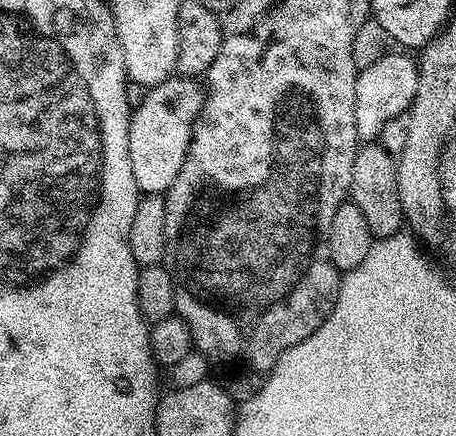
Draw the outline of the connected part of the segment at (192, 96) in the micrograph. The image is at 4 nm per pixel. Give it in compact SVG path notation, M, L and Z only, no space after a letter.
M171 76L158 86L145 91L140 104L133 107L128 128L128 156L132 160L132 176L143 195L165 195L176 180L180 164L190 147L194 121L202 110L204 90L193 77Z

